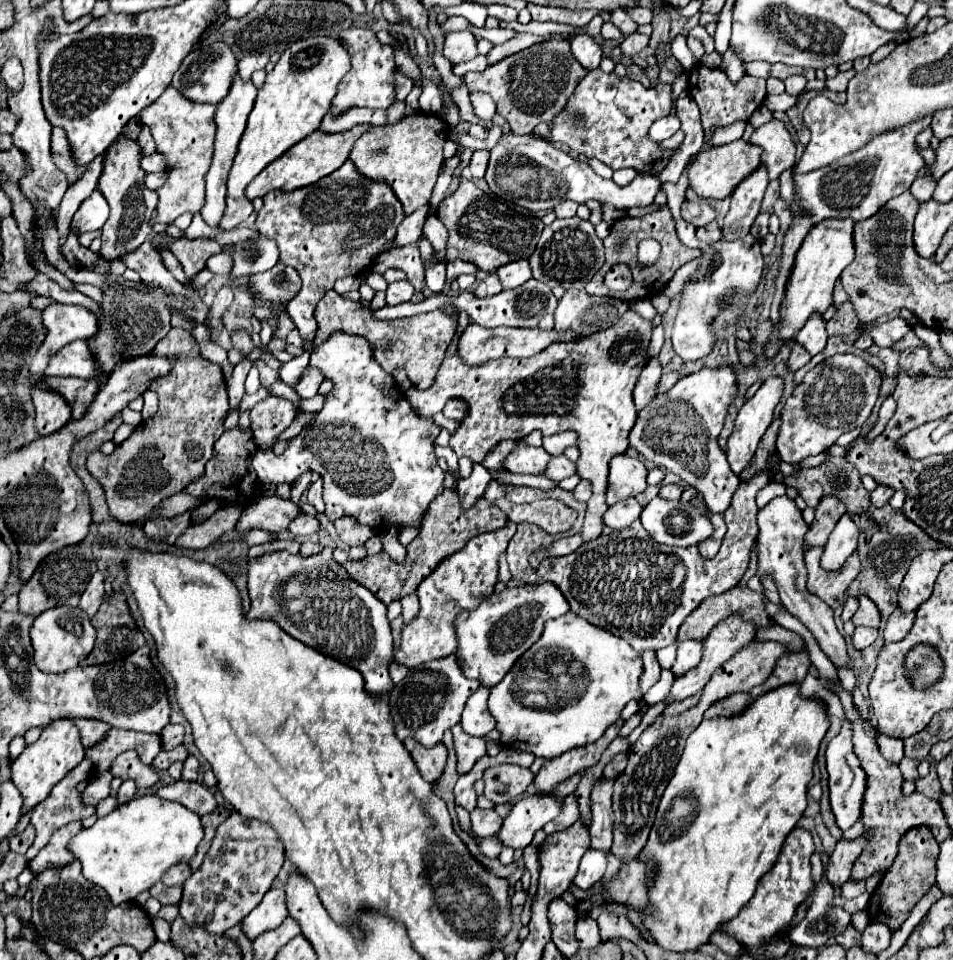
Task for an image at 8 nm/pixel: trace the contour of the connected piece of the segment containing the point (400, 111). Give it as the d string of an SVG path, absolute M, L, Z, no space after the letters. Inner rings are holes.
M395 100L395 103L387 109L387 117L389 117L389 123L395 123L399 121L401 117L405 116L405 102Z

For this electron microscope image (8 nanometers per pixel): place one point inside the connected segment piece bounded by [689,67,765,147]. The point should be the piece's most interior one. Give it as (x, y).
(721, 103)

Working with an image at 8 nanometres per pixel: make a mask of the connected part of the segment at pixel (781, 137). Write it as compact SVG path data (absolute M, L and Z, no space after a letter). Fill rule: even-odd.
M777 119L757 127L749 137L749 143L763 149L763 163L769 179L779 179L779 175L795 163L795 143L787 127Z

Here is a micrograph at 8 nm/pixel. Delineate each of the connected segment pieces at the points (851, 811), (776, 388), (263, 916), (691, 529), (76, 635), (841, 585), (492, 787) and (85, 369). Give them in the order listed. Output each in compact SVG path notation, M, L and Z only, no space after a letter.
M845 721L841 733L827 745L825 751L827 761L827 773L829 773L829 801L831 811L835 815L835 823L841 831L849 829L855 821L859 821L859 807L863 803L863 787L865 787L865 775L859 767L859 759L855 759L853 747L851 747L851 725Z
M769 377L769 379L759 387L759 391L755 393L755 397L749 399L749 401L741 407L741 411L739 411L739 415L737 415L737 419L735 419L735 429L733 429L733 433L731 433L731 437L729 437L729 441L727 441L727 449L725 449L727 459L729 459L731 469L733 469L735 475L741 475L741 471L745 471L745 469L751 465L753 455L755 455L755 449L757 449L757 445L759 445L759 439L763 437L763 433L765 433L767 427L771 425L773 411L775 411L779 399L781 399L781 393L783 393L783 381L781 381L779 377Z
M269 889L263 901L241 921L241 931L249 941L255 941L261 933L279 927L287 917L285 891Z
M655 497L643 507L639 519L641 519L645 531L661 545L691 547L691 545L703 543L705 539L709 539L713 535L713 525L711 525L707 513L693 507L689 501L667 501L667 499Z
M59 605L43 611L35 619L29 635L31 635L35 665L47 673L63 673L75 669L79 661L83 661L91 653L95 643L95 629L87 613L79 611L79 607L67 607L67 605Z
M813 547L805 553L805 567L807 567L807 591L823 599L831 609L843 605L843 595L849 583L859 573L859 557L853 553L839 571L823 571L819 567L823 547Z
M497 765L483 774L485 788L483 794L495 805L511 803L519 795L527 791L533 781L533 773L529 769L517 765Z
M75 339L69 345L61 347L61 351L57 351L51 357L51 361L45 369L45 375L97 379L99 365L95 363L95 357L91 355L87 343L83 339Z

